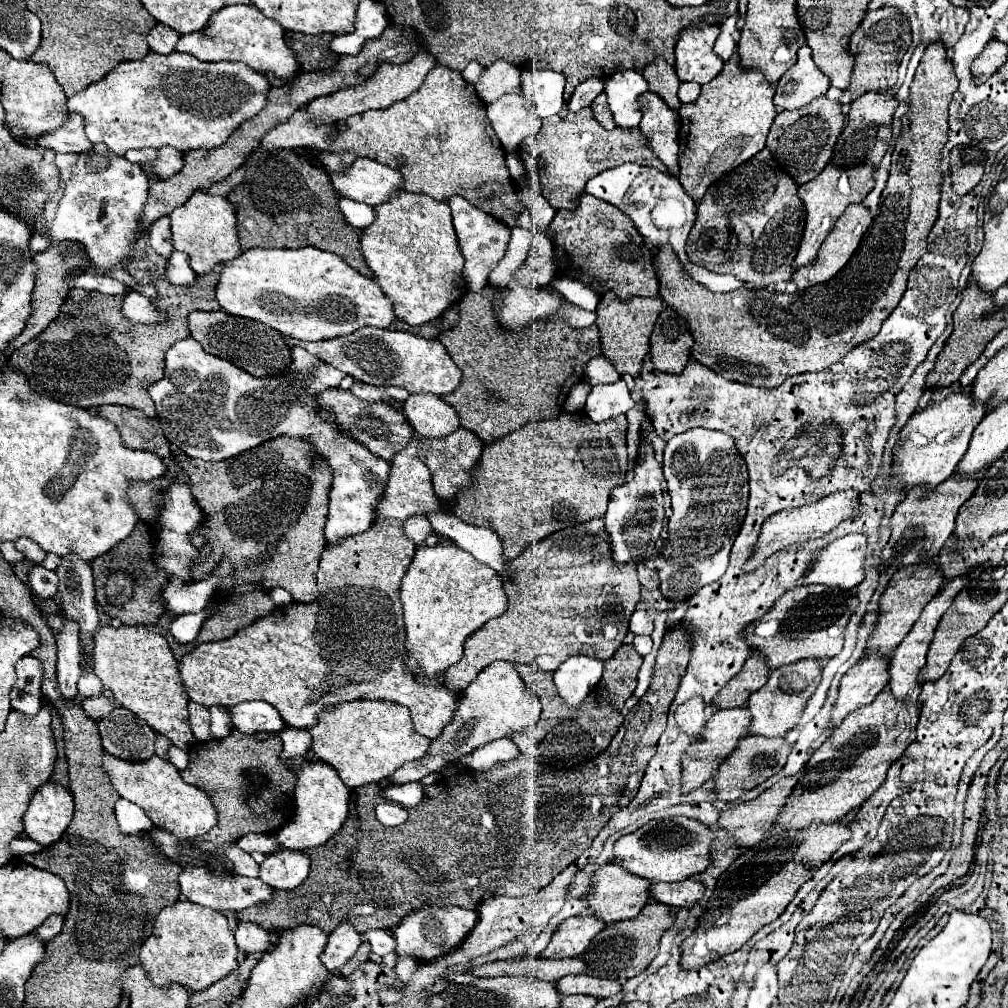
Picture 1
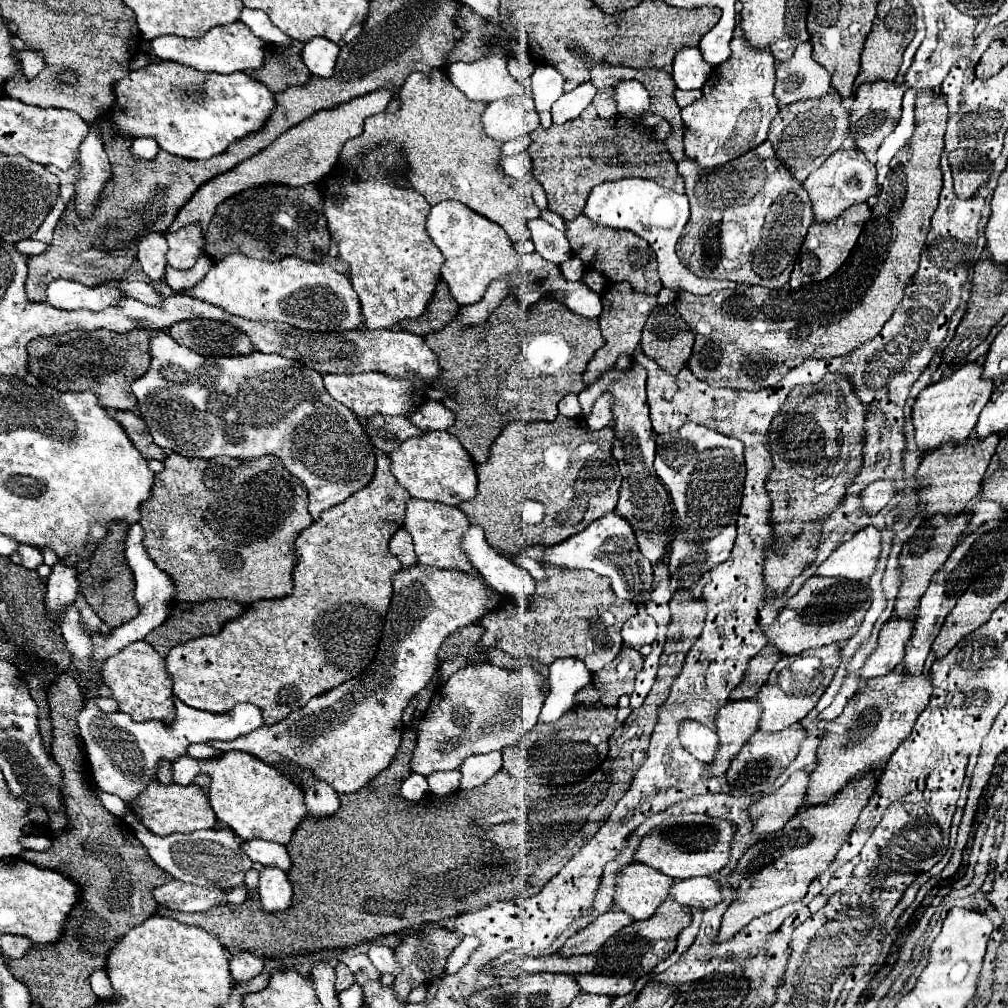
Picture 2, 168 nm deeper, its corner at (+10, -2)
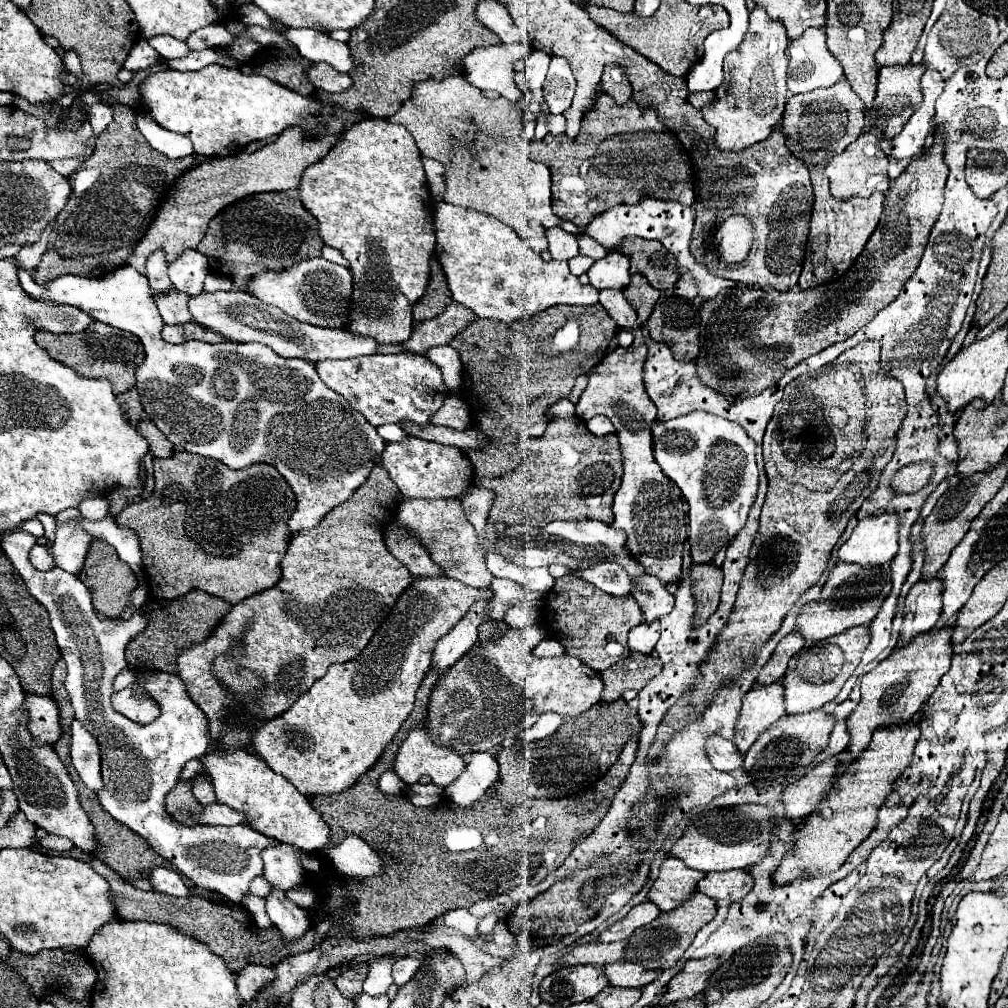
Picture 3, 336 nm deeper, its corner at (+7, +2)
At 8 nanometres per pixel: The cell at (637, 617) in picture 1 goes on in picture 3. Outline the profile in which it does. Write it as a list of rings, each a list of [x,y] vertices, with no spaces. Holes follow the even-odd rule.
[[[641,623],[629,631],[629,649],[633,653],[649,655],[659,641],[659,623]]]

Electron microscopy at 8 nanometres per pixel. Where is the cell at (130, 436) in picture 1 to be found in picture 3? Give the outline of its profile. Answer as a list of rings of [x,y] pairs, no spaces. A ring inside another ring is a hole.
[[[141,421],[139,423],[139,433],[147,437],[149,441],[149,451],[153,453],[153,457],[171,457],[175,447],[173,443],[153,425],[153,421]]]

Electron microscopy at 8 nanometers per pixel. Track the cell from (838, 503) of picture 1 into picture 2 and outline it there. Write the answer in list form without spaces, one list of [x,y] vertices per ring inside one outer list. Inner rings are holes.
[[[880,479],[880,481],[870,483],[858,497],[860,497],[862,509],[868,513],[868,517],[874,517],[894,497],[894,485],[888,479]]]

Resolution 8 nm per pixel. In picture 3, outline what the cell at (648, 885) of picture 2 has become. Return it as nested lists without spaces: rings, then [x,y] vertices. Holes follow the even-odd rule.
[[[669,857],[663,861],[659,877],[649,891],[649,899],[661,909],[671,911],[689,901],[689,897],[697,891],[697,881],[701,881],[705,873],[689,869],[681,859]]]

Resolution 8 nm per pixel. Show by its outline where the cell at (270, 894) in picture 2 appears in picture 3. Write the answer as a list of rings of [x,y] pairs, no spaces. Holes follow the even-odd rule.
[[[273,889],[267,895],[267,915],[269,915],[273,927],[277,927],[281,931],[281,937],[285,941],[297,941],[309,929],[307,911],[297,907],[293,901],[289,901],[283,891]]]

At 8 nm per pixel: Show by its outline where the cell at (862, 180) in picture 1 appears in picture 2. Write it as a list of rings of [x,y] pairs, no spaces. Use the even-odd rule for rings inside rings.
[[[844,147],[844,149],[836,151],[836,153],[832,153],[822,163],[822,167],[818,167],[814,173],[808,175],[808,179],[802,185],[810,195],[816,223],[826,223],[826,221],[838,217],[850,205],[864,203],[866,199],[870,199],[872,195],[878,193],[874,163],[870,163],[866,159],[866,155],[860,153],[854,147]]]

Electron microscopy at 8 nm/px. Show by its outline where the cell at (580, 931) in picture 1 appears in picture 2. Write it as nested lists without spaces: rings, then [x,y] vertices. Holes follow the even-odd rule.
[[[608,911],[604,915],[598,915],[596,921],[574,933],[566,939],[566,943],[560,949],[560,955],[572,957],[572,955],[584,955],[584,953],[596,953],[610,935],[614,935],[618,929],[630,925],[634,919],[626,913]]]

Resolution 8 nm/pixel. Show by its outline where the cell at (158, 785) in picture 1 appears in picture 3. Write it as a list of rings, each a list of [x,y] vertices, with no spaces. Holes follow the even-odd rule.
[[[213,803],[213,805],[203,809],[201,821],[205,821],[205,825],[227,825],[227,827],[233,827],[233,825],[245,825],[247,817],[243,817],[243,813],[239,813],[239,811],[231,809],[231,807],[225,807],[221,803]]]

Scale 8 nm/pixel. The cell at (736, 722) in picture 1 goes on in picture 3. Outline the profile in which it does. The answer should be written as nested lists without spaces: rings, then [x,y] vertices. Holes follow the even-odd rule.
[[[783,683],[757,685],[743,697],[741,715],[737,721],[735,743],[741,753],[745,753],[757,737],[777,719],[785,715],[783,705]]]

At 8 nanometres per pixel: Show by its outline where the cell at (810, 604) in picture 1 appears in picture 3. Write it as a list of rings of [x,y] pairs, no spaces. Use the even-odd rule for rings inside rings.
[[[839,563],[825,587],[823,587],[823,601],[815,601],[803,607],[803,613],[797,619],[797,627],[799,633],[807,639],[807,641],[821,641],[827,637],[833,637],[837,633],[843,633],[851,627],[857,625],[869,625],[869,621],[873,621],[873,617],[879,613],[881,609],[881,601],[885,601],[885,597],[891,593],[891,569],[887,565],[853,565],[853,563]]]

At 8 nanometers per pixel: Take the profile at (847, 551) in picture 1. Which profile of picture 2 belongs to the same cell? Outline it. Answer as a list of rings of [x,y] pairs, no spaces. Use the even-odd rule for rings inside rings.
[[[866,527],[854,533],[852,539],[842,543],[824,563],[818,565],[818,577],[840,577],[840,579],[866,579],[876,569],[880,555],[880,531]]]

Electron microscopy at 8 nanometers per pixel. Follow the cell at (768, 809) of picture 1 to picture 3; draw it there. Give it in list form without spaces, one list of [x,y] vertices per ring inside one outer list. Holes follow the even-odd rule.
[[[829,757],[817,767],[809,767],[809,773],[805,777],[783,791],[783,807],[789,819],[805,819],[819,809],[819,803],[833,787],[833,781],[839,773],[839,763],[841,761],[837,757]]]

